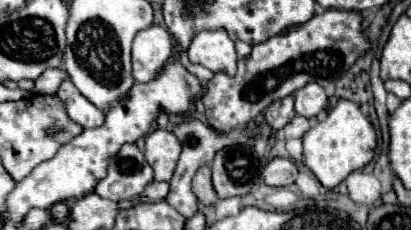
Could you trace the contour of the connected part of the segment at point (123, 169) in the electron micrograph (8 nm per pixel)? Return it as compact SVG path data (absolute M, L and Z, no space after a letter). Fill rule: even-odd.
M124 145L108 165L108 175L98 181L96 193L114 201L140 197L152 183L152 169L136 145Z

